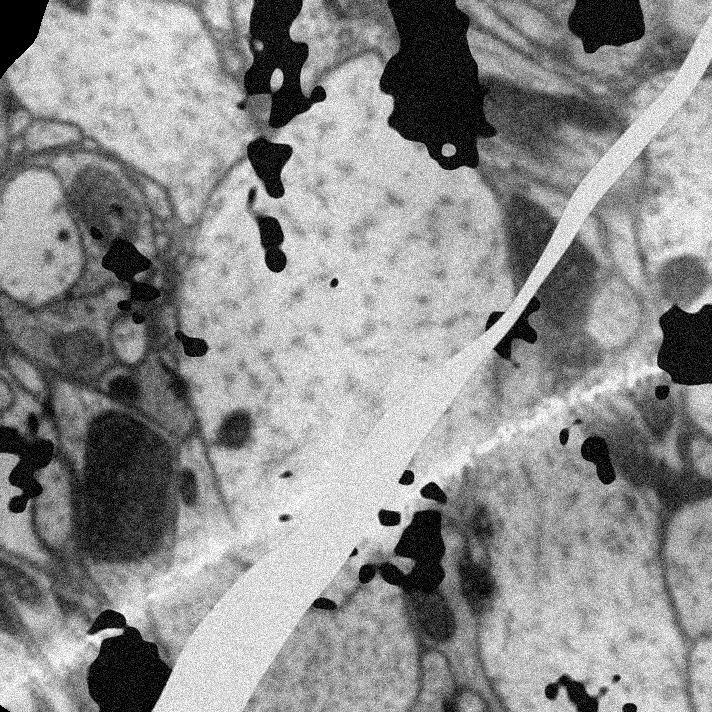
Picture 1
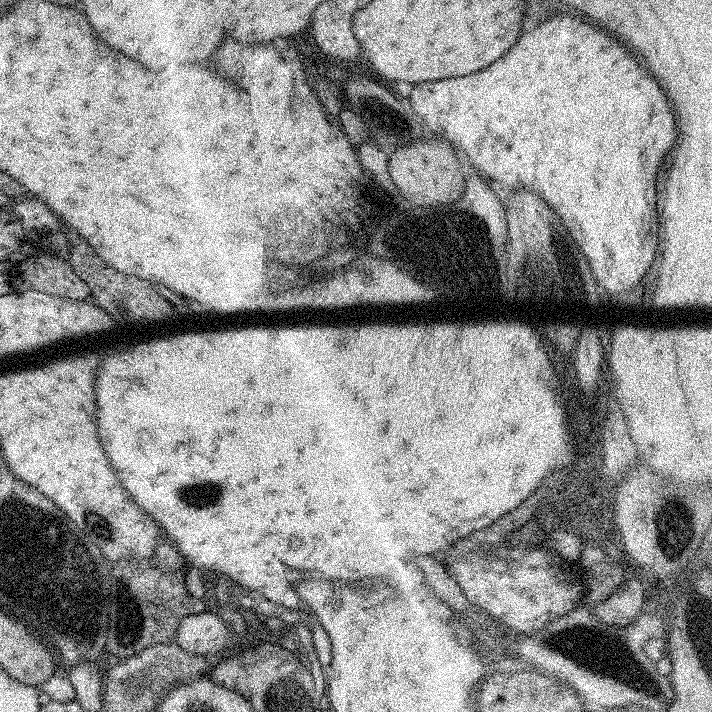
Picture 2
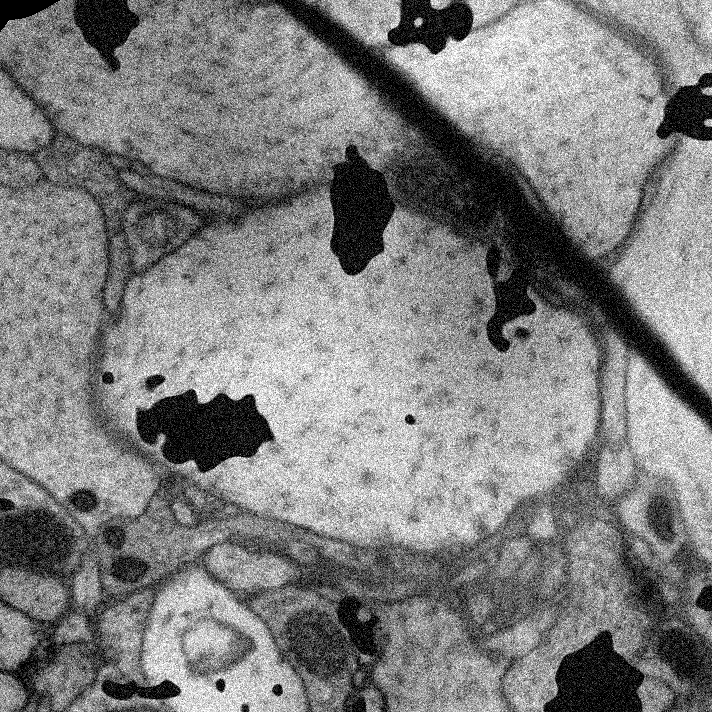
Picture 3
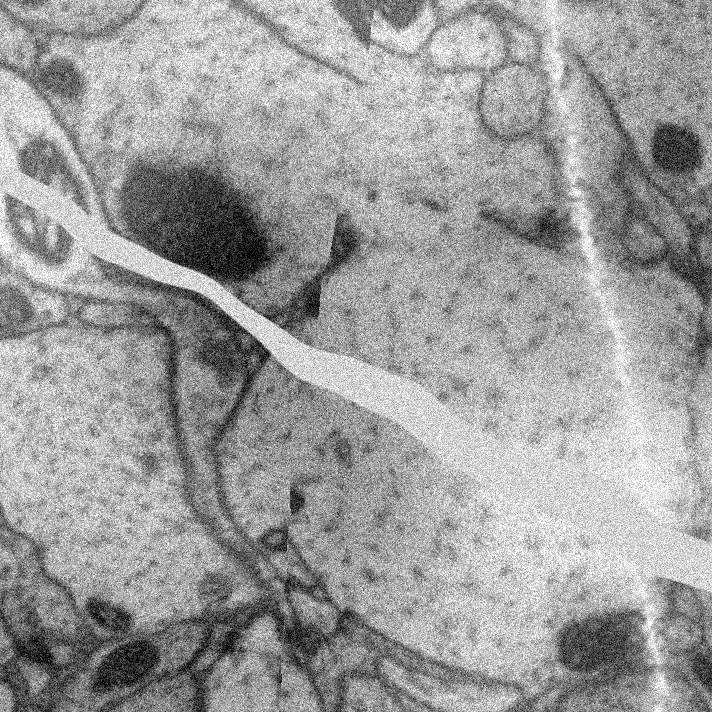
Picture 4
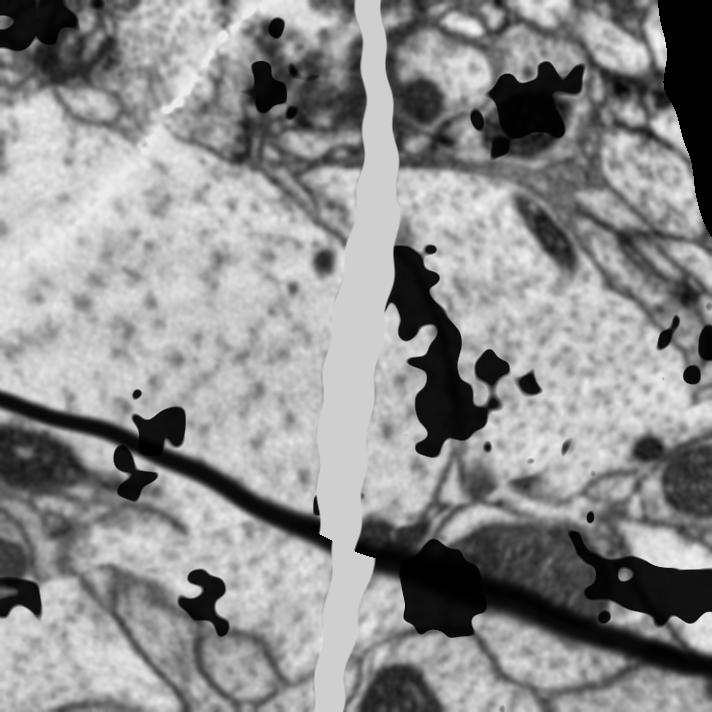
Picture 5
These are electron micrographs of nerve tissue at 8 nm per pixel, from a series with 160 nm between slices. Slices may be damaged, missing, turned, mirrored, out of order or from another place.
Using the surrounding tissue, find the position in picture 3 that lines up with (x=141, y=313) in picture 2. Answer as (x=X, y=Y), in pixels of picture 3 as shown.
(x=95, y=192)

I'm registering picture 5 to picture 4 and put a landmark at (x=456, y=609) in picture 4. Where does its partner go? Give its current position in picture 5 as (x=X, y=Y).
(x=145, y=181)

